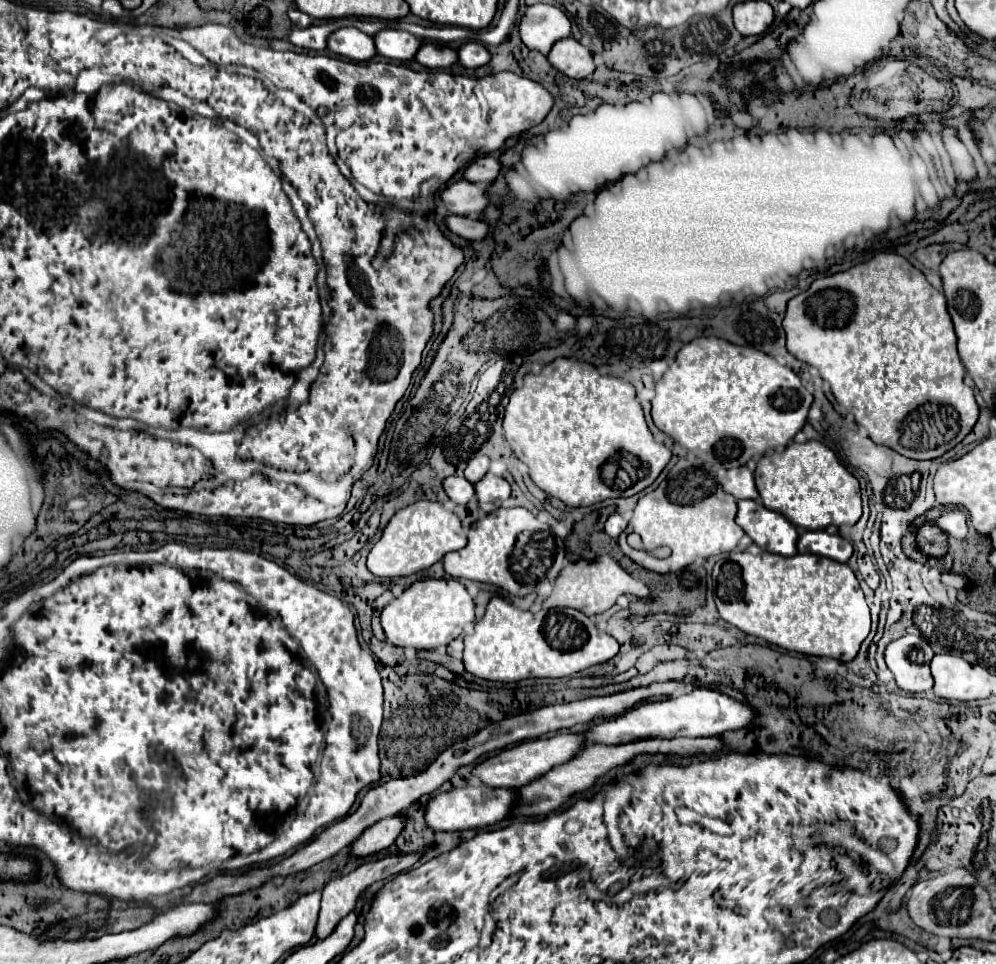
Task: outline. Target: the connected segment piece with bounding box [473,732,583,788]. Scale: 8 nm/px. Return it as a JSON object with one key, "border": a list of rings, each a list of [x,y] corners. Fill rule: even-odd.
{"border":[[[559,732],[551,738],[537,738],[537,740],[521,742],[513,748],[499,752],[497,756],[477,762],[473,766],[473,776],[491,788],[521,788],[527,782],[533,782],[535,778],[543,776],[553,766],[571,758],[571,754],[577,754],[579,748],[583,748],[583,738],[579,738],[579,734],[573,734],[573,732]]]}

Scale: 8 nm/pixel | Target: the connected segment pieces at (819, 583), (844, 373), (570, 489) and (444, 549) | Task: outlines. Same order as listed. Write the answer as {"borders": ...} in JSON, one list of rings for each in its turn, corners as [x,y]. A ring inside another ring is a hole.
{"borders":[[[[727,552],[715,562],[713,580],[719,616],[745,634],[759,636],[781,648],[849,662],[869,636],[869,606],[847,564],[815,554],[785,558],[771,552],[757,556],[749,552]]],[[[877,254],[869,262],[859,264],[851,270],[839,272],[839,274],[833,274],[833,276],[825,276],[825,278],[817,278],[809,286],[809,290],[805,290],[803,294],[789,300],[787,316],[783,320],[783,328],[785,328],[785,334],[787,334],[787,350],[797,360],[801,360],[801,362],[805,362],[805,364],[819,370],[821,378],[831,384],[831,392],[837,398],[837,402],[843,404],[847,408],[847,412],[853,414],[855,422],[867,430],[867,434],[873,442],[883,444],[883,446],[899,452],[901,456],[907,456],[907,458],[913,458],[913,460],[931,460],[931,458],[943,456],[947,450],[957,446],[973,430],[973,426],[977,422],[977,416],[979,416],[979,406],[975,402],[973,390],[969,386],[965,386],[965,382],[963,382],[965,368],[963,368],[963,364],[959,360],[959,354],[957,354],[957,336],[955,336],[955,330],[953,330],[953,322],[949,318],[943,287],[942,291],[935,290],[929,284],[923,272],[917,270],[915,266],[911,266],[903,256]]],[[[557,358],[551,364],[547,364],[539,374],[527,374],[525,380],[523,380],[523,386],[517,388],[511,394],[511,400],[509,400],[507,408],[505,408],[503,430],[505,430],[505,438],[511,444],[515,456],[529,466],[531,480],[543,492],[559,498],[567,506],[591,506],[591,504],[597,504],[597,502],[607,500],[607,498],[621,498],[621,496],[625,498],[625,496],[639,494],[641,490],[645,490],[647,486],[651,486],[655,482],[655,478],[661,474],[661,470],[665,468],[665,464],[671,458],[671,450],[665,448],[663,444],[659,444],[653,438],[653,434],[651,434],[651,430],[649,430],[649,426],[645,422],[643,408],[641,408],[641,404],[635,398],[635,386],[629,384],[629,382],[625,382],[625,380],[621,380],[621,378],[615,378],[615,376],[603,376],[603,374],[599,374],[599,370],[593,364],[587,364],[587,362],[581,362],[581,360],[575,360],[575,358]]],[[[419,500],[407,508],[401,508],[385,526],[379,542],[371,548],[367,558],[367,568],[375,576],[393,578],[409,576],[421,570],[427,570],[439,562],[447,552],[459,550],[467,544],[467,534],[461,528],[461,522],[455,512],[443,508],[439,502]]]]}

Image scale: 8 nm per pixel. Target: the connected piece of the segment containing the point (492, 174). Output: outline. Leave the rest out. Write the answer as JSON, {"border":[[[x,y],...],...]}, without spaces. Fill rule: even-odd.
{"border":[[[481,156],[465,170],[465,180],[471,180],[475,184],[493,182],[499,176],[499,172],[501,172],[501,162],[497,158]]]}

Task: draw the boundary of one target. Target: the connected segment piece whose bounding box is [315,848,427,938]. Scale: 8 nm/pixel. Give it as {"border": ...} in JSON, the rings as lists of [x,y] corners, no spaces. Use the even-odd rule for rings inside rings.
{"border":[[[421,848],[417,852],[407,852],[407,854],[401,854],[401,856],[385,856],[383,860],[375,860],[375,862],[367,862],[363,866],[359,866],[357,870],[353,870],[351,874],[345,874],[341,878],[333,878],[331,882],[327,882],[327,886],[323,888],[323,900],[321,900],[321,912],[319,912],[319,918],[317,918],[317,928],[315,928],[315,934],[317,938],[325,938],[333,932],[333,926],[343,918],[347,916],[353,908],[355,908],[355,902],[357,902],[357,896],[373,882],[377,880],[387,880],[399,872],[405,872],[409,870],[423,854],[425,854],[427,848]]]}

